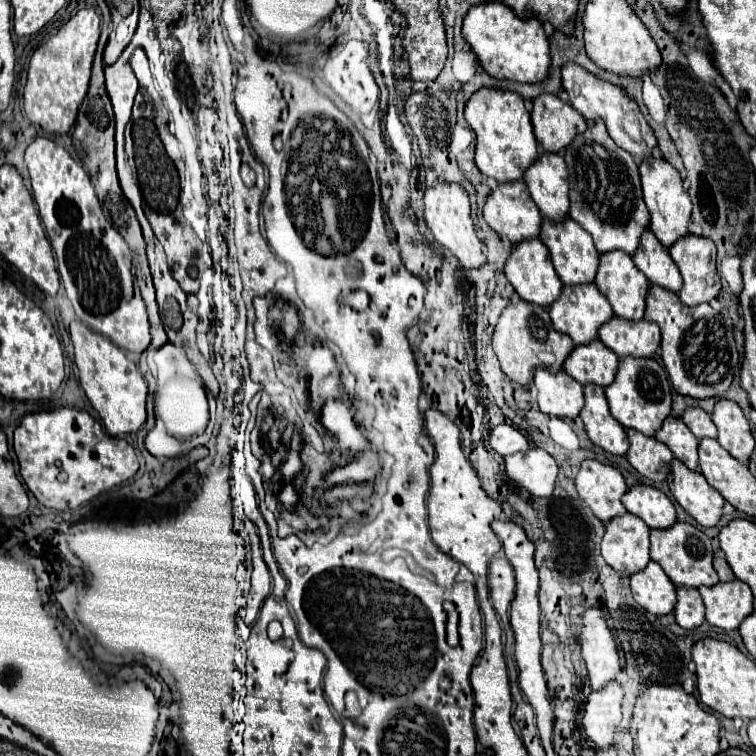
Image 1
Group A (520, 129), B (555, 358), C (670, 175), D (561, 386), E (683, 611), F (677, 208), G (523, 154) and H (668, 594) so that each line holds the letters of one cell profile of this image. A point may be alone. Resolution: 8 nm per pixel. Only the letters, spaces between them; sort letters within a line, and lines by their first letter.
A G
B
C F
D
E
H

